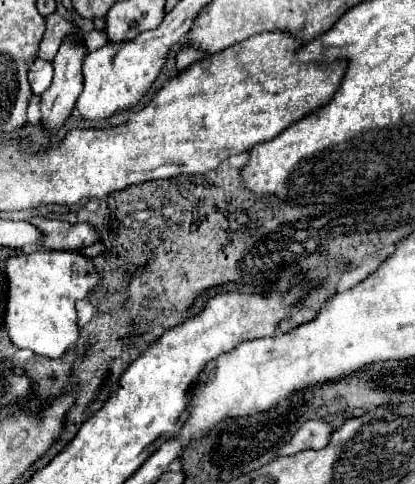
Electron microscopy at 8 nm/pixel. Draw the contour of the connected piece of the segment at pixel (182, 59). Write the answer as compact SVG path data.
M182 48L178 54L176 54L176 68L178 70L184 70L188 68L192 62L204 58L204 54L200 50L194 50L194 48Z

